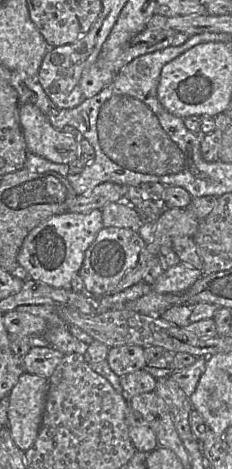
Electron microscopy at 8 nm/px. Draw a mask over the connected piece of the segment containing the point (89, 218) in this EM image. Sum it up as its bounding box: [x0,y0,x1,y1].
[17,209,103,288]

